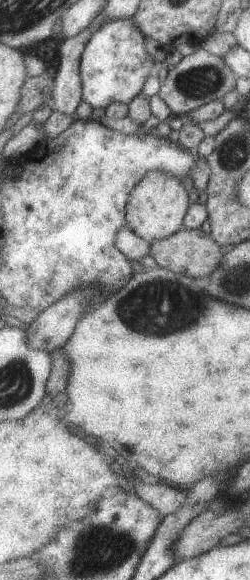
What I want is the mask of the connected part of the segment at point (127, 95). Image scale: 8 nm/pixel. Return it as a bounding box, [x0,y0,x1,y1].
[81,18,157,110]

